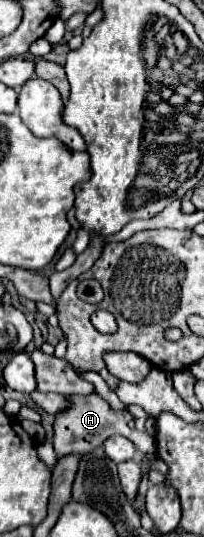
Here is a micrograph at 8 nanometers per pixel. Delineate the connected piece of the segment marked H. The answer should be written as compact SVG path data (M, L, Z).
M71 396L69 400L73 400L73 408L69 408L69 412L61 412L61 416L55 418L55 436L53 436L53 448L57 458L69 456L69 454L85 454L91 452L93 448L97 448L97 444L103 444L109 436L113 434L121 434L127 436L139 452L155 452L155 440L153 436L149 436L147 432L137 432L131 430L127 426L127 422L133 420L133 416L129 414L127 408L123 410L113 410L109 406L109 402L105 402L103 398L83 398L83 396Z

